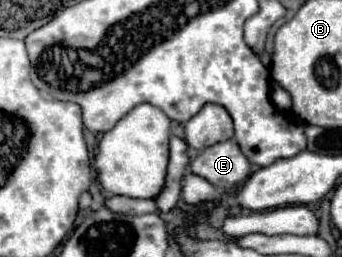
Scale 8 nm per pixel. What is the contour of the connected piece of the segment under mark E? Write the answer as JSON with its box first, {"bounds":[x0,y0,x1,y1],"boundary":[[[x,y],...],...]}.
{"bounds":[188,140,250,190],"boundary":[[[224,140],[208,146],[190,162],[188,168],[192,174],[206,178],[212,186],[222,190],[238,186],[250,174],[250,162],[236,140]]]}

